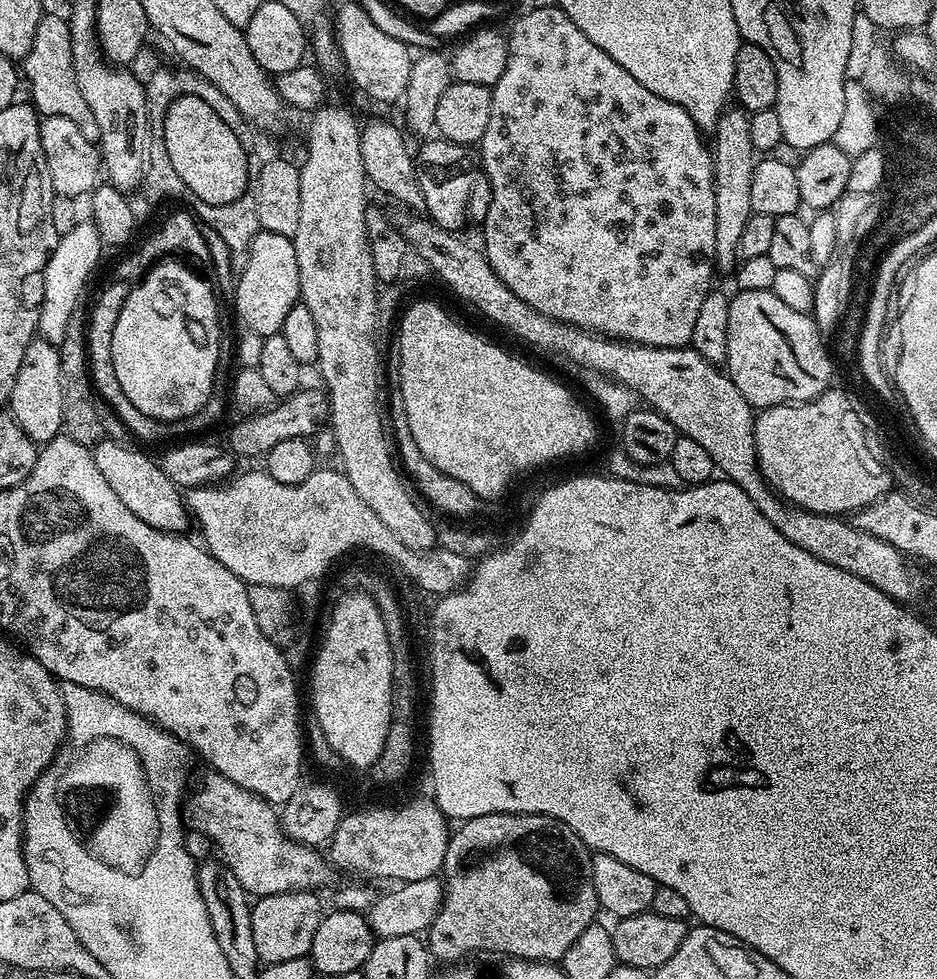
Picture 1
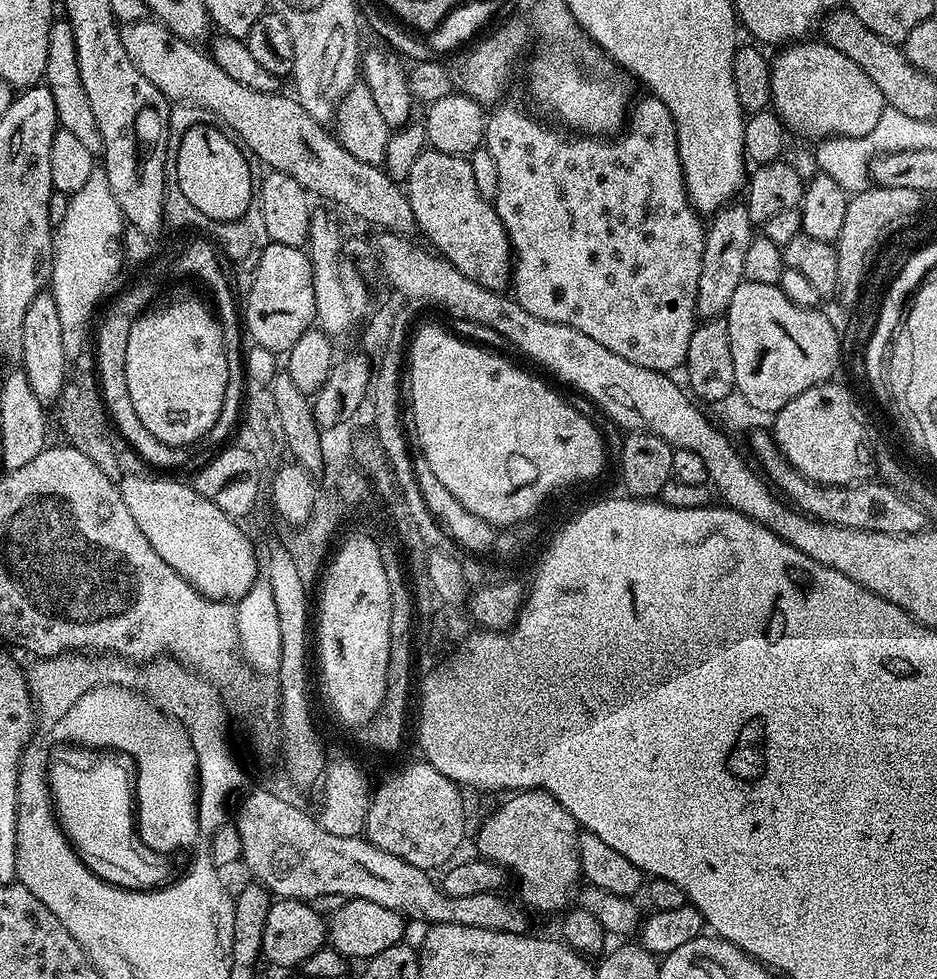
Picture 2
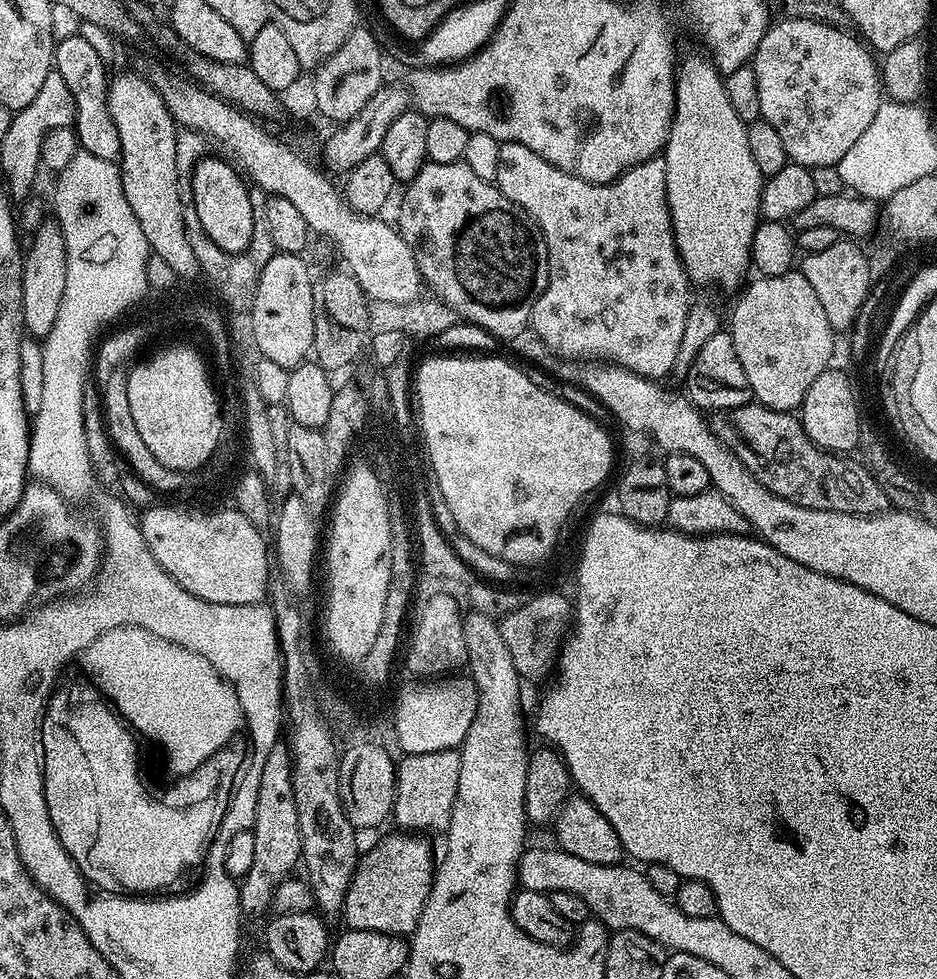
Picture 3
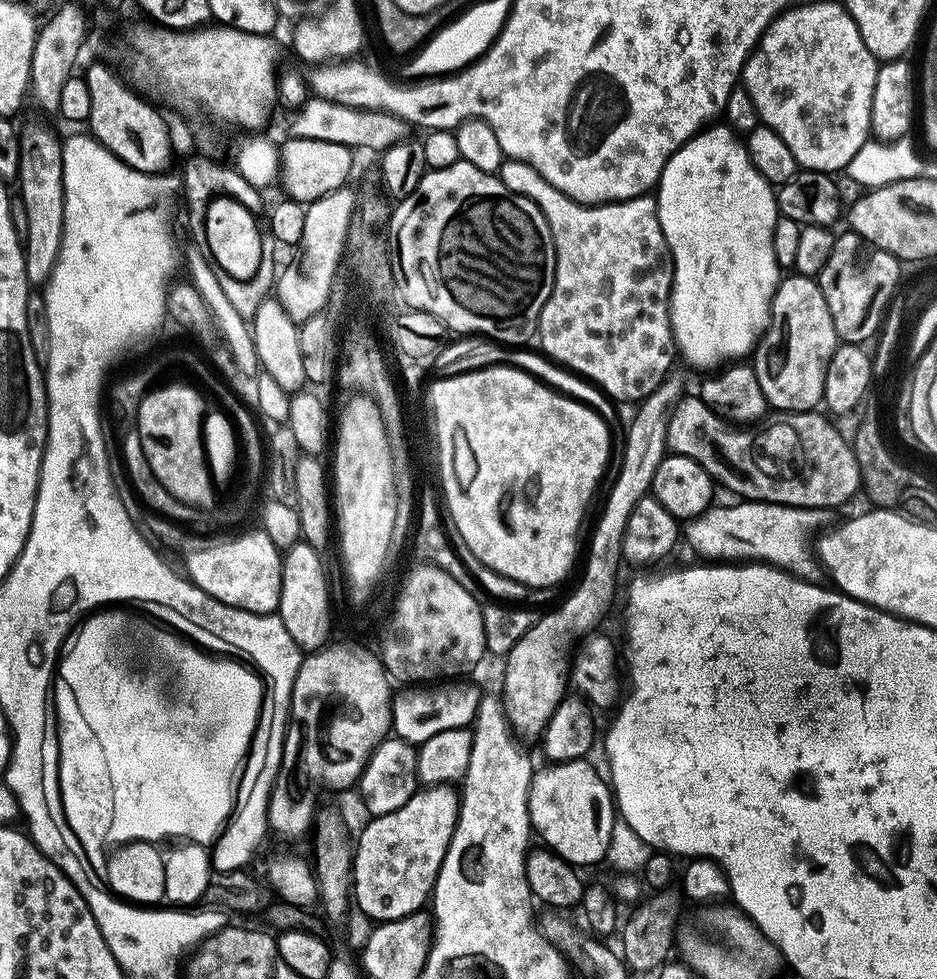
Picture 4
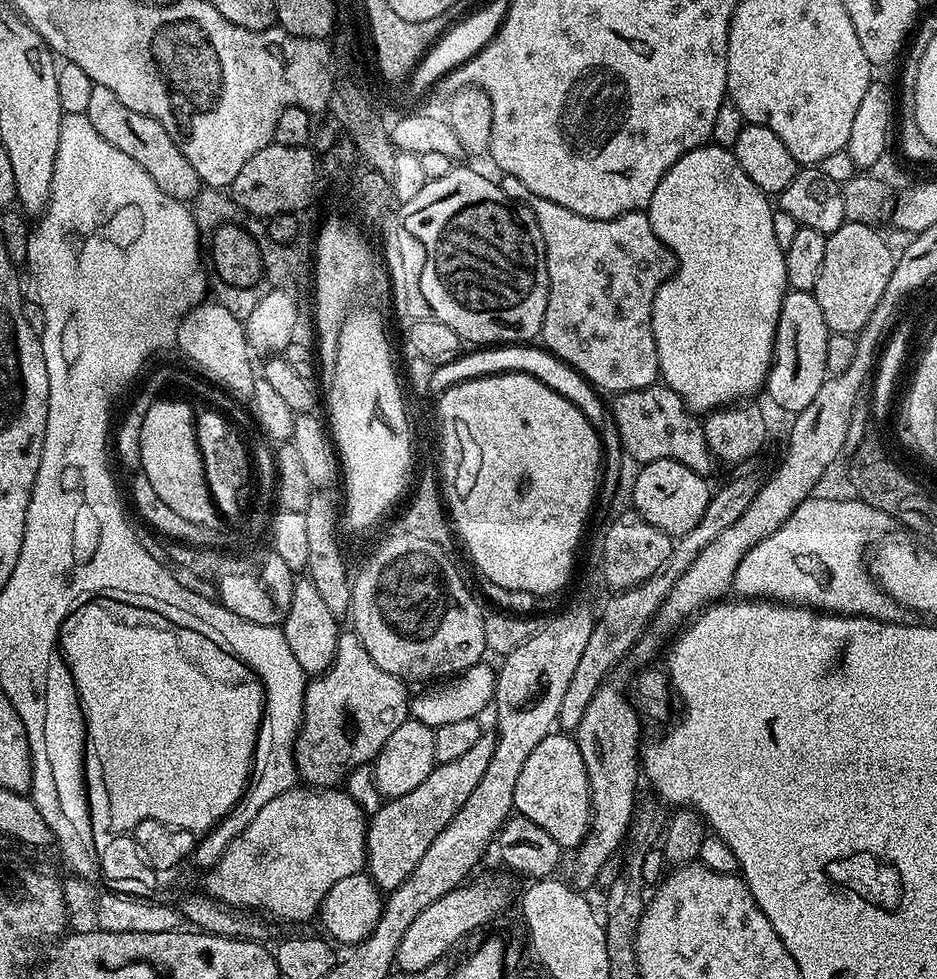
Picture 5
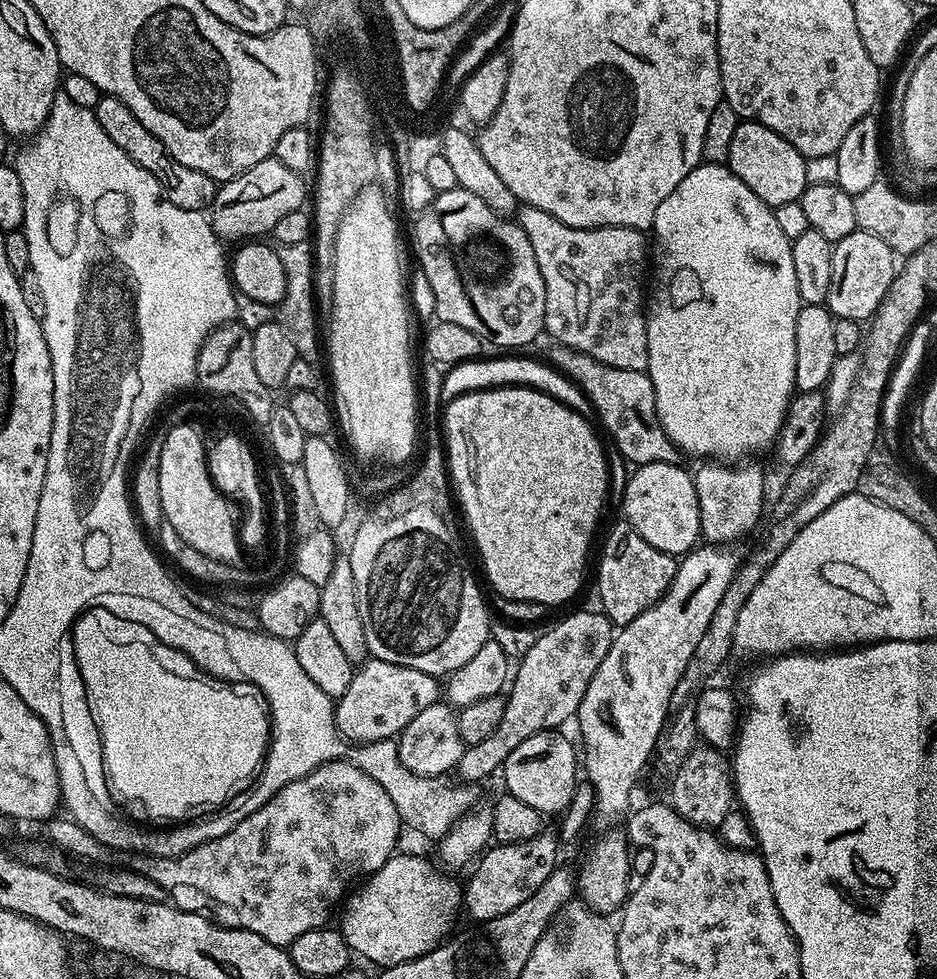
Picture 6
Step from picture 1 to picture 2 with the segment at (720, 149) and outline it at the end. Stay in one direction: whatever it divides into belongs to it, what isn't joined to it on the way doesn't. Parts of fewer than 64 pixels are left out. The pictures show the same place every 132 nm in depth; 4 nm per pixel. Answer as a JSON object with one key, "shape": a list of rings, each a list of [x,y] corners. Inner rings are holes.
{"shape":[[[733,202],[711,213],[704,233],[702,271],[698,274],[696,314],[700,320],[712,320],[727,313],[738,286],[745,281],[742,269],[746,267],[746,250],[753,235],[754,225],[748,217],[747,203]]]}

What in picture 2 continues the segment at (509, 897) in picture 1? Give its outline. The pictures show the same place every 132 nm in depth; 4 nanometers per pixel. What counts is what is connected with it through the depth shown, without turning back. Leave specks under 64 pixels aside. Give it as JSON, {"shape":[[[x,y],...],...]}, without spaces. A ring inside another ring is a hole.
{"shape":[[[529,788],[523,792],[509,795],[509,797],[509,800],[497,812],[489,814],[484,825],[481,826],[480,833],[476,836],[476,848],[480,851],[477,853],[483,859],[500,865],[511,875],[512,872],[516,875],[516,880],[520,883],[519,899],[531,911],[533,908],[536,912],[563,913],[569,907],[568,899],[571,896],[573,899],[582,880],[580,855],[578,854],[578,842],[582,829],[570,814],[570,810],[566,810],[566,806],[562,806],[562,802],[558,802],[558,798],[554,798],[541,788]]]}

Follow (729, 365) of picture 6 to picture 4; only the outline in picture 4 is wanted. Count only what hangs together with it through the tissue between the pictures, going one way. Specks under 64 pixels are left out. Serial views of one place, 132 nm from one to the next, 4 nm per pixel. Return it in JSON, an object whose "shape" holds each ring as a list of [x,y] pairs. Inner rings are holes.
{"shape":[[[708,126],[700,131],[697,136],[692,136],[688,139],[683,146],[678,149],[678,151],[668,159],[666,166],[662,170],[660,175],[660,183],[655,189],[654,195],[656,198],[656,213],[658,214],[658,222],[662,226],[662,234],[666,238],[668,243],[668,250],[672,253],[672,293],[668,299],[668,317],[670,318],[670,326],[672,327],[672,342],[675,351],[689,364],[692,368],[712,368],[708,370],[716,370],[721,367],[725,362],[740,362],[745,359],[744,355],[751,353],[755,349],[759,339],[764,335],[765,328],[768,327],[769,319],[772,315],[772,296],[776,292],[776,287],[781,282],[782,279],[782,269],[779,262],[774,258],[774,226],[776,225],[778,219],[778,213],[776,211],[776,188],[771,184],[766,178],[762,178],[762,174],[758,174],[758,170],[750,162],[750,154],[748,153],[748,145],[737,133],[733,132],[731,128],[727,126],[721,126],[721,128],[716,128],[717,126]]]}

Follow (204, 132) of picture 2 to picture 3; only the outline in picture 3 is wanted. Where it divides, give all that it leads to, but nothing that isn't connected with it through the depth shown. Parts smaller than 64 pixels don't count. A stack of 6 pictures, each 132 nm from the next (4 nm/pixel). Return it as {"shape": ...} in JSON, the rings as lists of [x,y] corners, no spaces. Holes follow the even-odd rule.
{"shape":[[[209,154],[198,161],[192,175],[190,208],[191,211],[193,208],[192,212],[198,222],[202,222],[202,230],[210,234],[210,242],[214,242],[214,246],[222,246],[222,250],[227,252],[245,252],[254,234],[252,194],[245,177],[229,164],[219,160],[215,154]]]}

